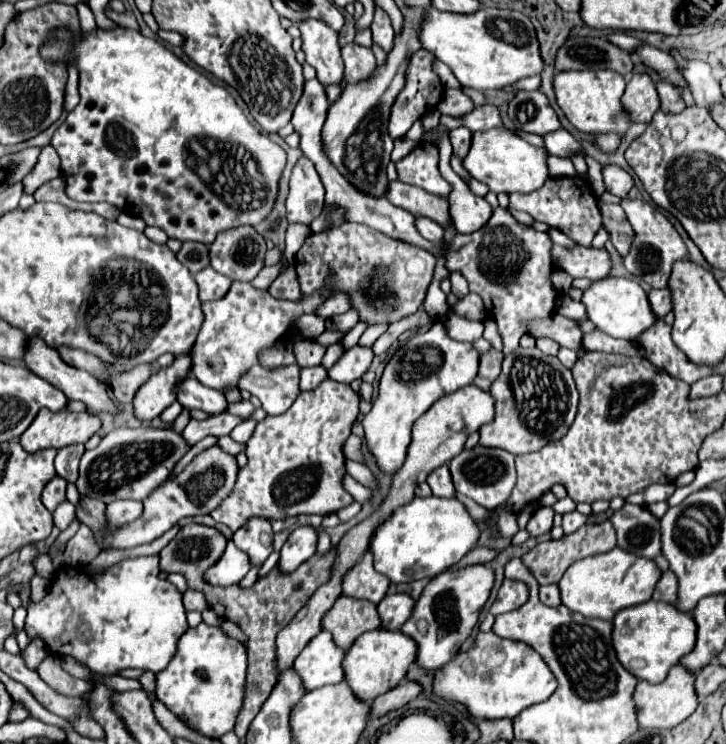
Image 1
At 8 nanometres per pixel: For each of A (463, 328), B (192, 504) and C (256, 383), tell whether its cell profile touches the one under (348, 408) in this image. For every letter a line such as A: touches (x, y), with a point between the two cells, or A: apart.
A: apart
B: touches (229, 494)
C: touches (287, 408)

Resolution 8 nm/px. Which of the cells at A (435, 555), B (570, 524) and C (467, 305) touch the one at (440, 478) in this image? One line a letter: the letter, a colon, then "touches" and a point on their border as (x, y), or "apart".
A: touches (442, 497)
B: apart
C: apart

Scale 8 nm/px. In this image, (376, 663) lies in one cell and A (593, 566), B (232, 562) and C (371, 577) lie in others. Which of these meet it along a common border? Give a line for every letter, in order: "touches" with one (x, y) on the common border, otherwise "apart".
A: apart
B: apart
C: apart

